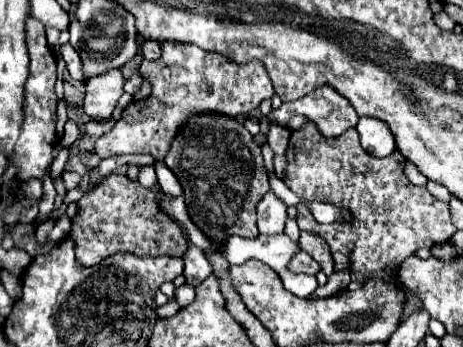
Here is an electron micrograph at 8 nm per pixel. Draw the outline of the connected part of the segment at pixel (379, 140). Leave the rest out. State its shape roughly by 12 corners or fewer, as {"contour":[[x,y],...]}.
{"contour":[[361,118],[355,128],[369,154],[385,158],[395,138],[385,122]]}

